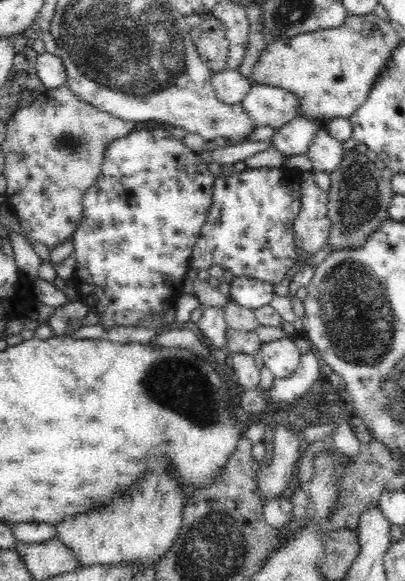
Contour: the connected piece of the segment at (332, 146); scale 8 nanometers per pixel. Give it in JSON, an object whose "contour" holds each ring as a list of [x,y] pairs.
{"contour":[[[321,124],[316,140],[307,155],[312,162],[314,172],[330,174],[338,168],[338,165],[341,165],[345,150],[342,143],[330,136],[330,133]]]}

